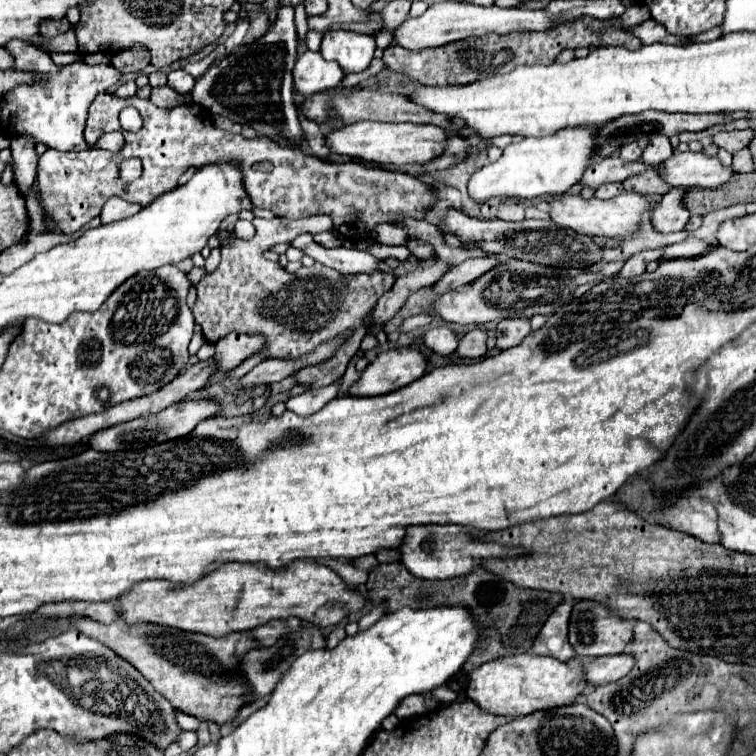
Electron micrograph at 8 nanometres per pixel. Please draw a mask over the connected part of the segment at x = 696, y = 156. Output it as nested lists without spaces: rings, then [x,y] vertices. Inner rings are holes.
[[[678,151],[658,167],[658,173],[672,187],[712,189],[724,185],[734,175],[734,169],[724,167],[716,155],[706,155],[702,151]]]

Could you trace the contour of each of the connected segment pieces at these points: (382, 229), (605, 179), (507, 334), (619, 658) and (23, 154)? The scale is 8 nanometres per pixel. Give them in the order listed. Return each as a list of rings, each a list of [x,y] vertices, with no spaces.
[[[384,223],[384,225],[378,225],[374,231],[372,231],[372,237],[378,241],[378,243],[384,243],[384,245],[406,245],[408,241],[408,235],[402,227],[396,227],[392,223]]]
[[[608,157],[608,159],[596,159],[584,173],[582,177],[582,185],[586,187],[600,187],[604,183],[612,183],[612,181],[624,181],[632,175],[644,173],[646,169],[650,169],[650,165],[644,165],[642,161],[632,161],[626,163],[620,157]]]
[[[502,319],[496,327],[496,345],[518,345],[530,333],[530,319]]]
[[[626,653],[596,657],[592,663],[586,665],[586,681],[590,685],[606,685],[630,673],[632,667],[634,667],[634,657]]]
[[[14,137],[10,151],[16,165],[14,183],[22,193],[26,193],[28,187],[34,185],[36,173],[38,173],[38,155],[34,151],[36,141],[30,141],[30,137]]]

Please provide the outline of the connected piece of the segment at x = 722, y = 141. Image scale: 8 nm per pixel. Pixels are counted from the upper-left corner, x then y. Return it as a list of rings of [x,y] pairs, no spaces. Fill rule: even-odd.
[[[744,129],[744,131],[728,131],[728,133],[716,133],[714,135],[714,143],[730,153],[738,153],[740,149],[748,147],[748,143],[752,141],[754,131],[752,129]]]

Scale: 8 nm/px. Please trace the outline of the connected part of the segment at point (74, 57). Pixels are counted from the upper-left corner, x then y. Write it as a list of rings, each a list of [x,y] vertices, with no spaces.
[[[50,53],[50,56],[56,65],[67,65],[73,62],[82,61],[82,55],[80,53],[65,53],[65,54],[58,54],[58,53]]]

